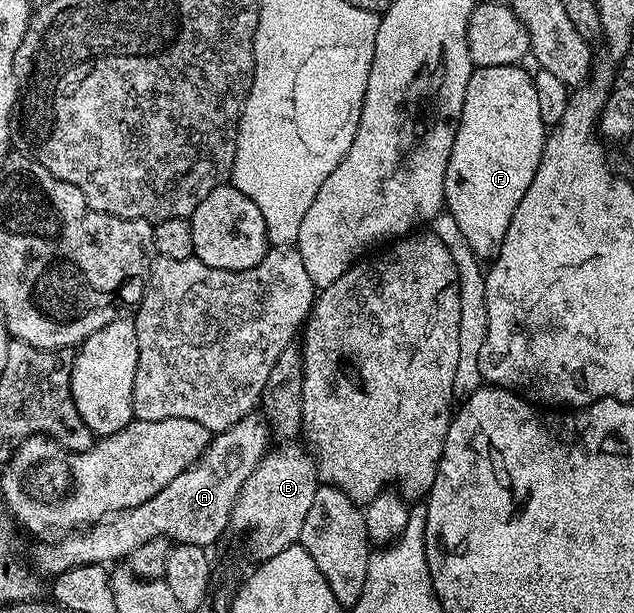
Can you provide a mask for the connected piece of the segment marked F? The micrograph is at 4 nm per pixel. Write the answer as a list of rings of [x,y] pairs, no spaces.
[[[524,65],[478,66],[471,80],[467,80],[467,92],[463,96],[463,112],[455,132],[455,144],[451,148],[451,160],[447,160],[445,181],[445,206],[447,213],[455,216],[471,252],[482,260],[492,259],[507,236],[511,216],[523,200],[523,192],[531,188],[535,172],[541,163],[547,127],[539,116],[539,99],[534,75],[524,70]]]

